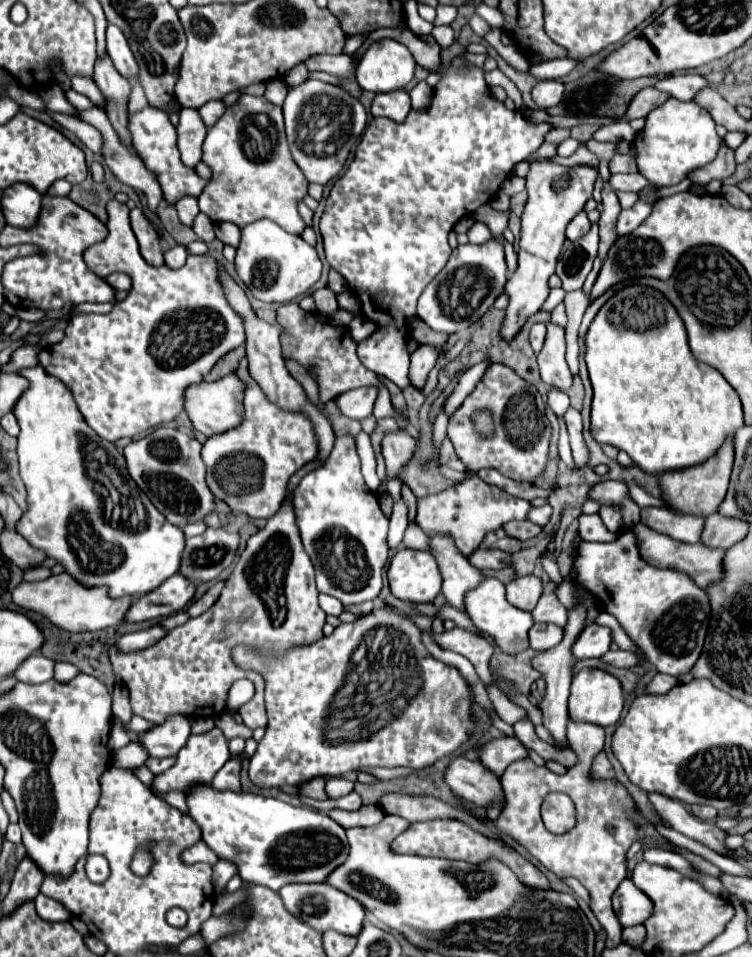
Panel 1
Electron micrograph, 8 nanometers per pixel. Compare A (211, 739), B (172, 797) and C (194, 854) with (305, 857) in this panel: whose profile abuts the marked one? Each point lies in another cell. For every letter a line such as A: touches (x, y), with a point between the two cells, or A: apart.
A: touches (194, 784)
B: touches (186, 803)
C: touches (210, 849)

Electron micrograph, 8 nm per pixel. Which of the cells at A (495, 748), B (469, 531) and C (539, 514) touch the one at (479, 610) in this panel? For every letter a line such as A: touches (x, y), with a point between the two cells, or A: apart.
A: apart
B: apart
C: apart

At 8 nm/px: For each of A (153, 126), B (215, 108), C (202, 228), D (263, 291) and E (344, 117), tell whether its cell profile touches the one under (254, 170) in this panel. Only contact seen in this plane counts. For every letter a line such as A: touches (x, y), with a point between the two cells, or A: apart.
A: touches (203, 187)
B: touches (218, 118)
C: touches (207, 215)
D: touches (275, 223)
E: touches (290, 150)

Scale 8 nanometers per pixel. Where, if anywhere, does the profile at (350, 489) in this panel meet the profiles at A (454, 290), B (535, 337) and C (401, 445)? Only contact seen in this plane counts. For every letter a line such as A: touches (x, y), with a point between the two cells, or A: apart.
A: apart
B: apart
C: apart

